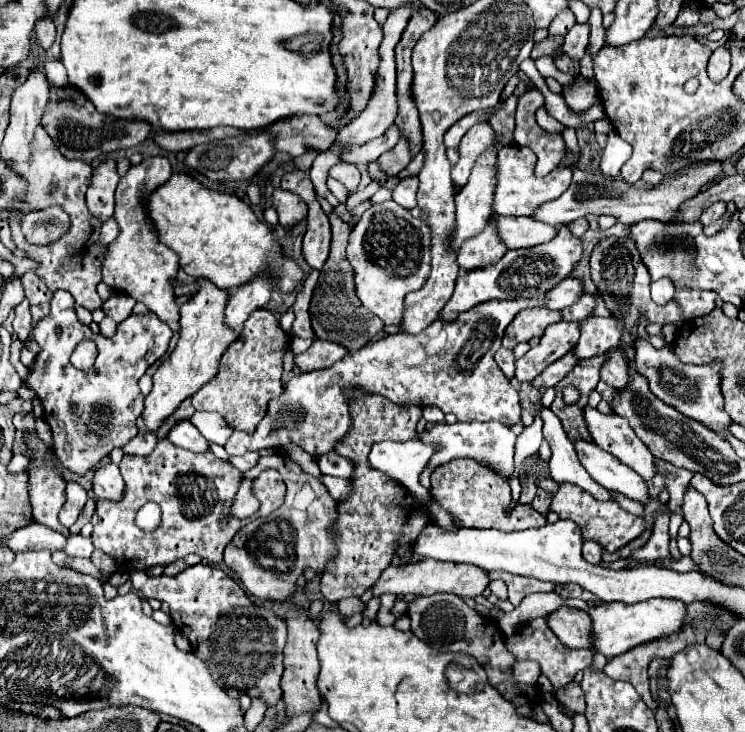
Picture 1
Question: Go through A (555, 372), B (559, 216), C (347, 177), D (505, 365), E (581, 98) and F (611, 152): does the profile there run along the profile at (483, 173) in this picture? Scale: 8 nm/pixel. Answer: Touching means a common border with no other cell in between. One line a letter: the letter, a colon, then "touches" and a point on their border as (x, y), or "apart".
A: apart
B: apart
C: apart
D: apart
E: apart
F: apart

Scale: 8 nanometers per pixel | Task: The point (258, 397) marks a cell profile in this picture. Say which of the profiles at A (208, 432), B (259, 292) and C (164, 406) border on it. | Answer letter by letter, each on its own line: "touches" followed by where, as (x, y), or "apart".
A: touches (220, 414)
B: touches (246, 319)
C: touches (218, 369)

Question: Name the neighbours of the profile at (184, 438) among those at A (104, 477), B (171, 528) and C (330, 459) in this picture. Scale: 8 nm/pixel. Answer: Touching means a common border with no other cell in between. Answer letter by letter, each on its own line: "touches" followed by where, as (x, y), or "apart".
A: apart
B: touches (184, 447)
C: apart

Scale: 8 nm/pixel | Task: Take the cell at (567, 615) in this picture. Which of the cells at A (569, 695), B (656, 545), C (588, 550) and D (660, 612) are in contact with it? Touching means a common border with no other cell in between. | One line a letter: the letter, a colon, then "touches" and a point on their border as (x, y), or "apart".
A: apart
B: apart
C: apart
D: touches (592, 630)

